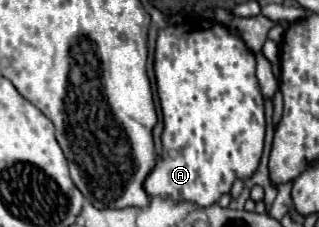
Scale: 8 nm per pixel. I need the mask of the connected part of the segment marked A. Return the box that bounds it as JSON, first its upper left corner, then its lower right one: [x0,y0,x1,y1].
[144,20,264,206]

